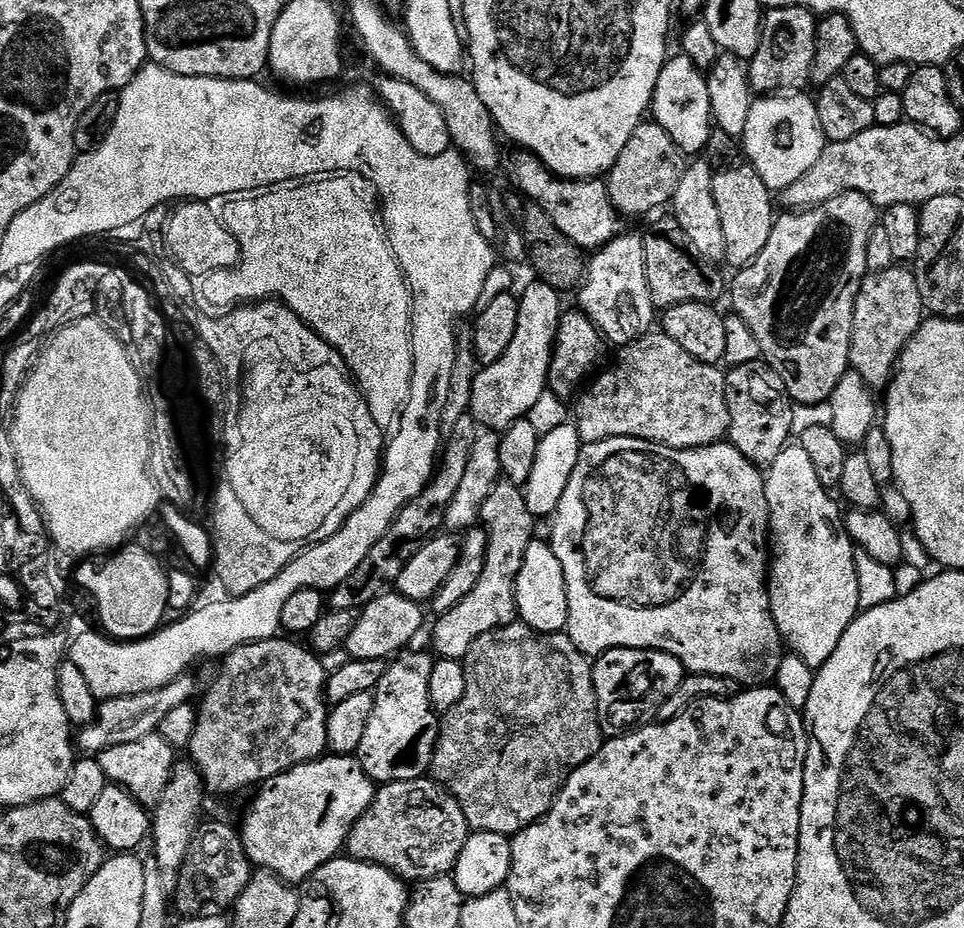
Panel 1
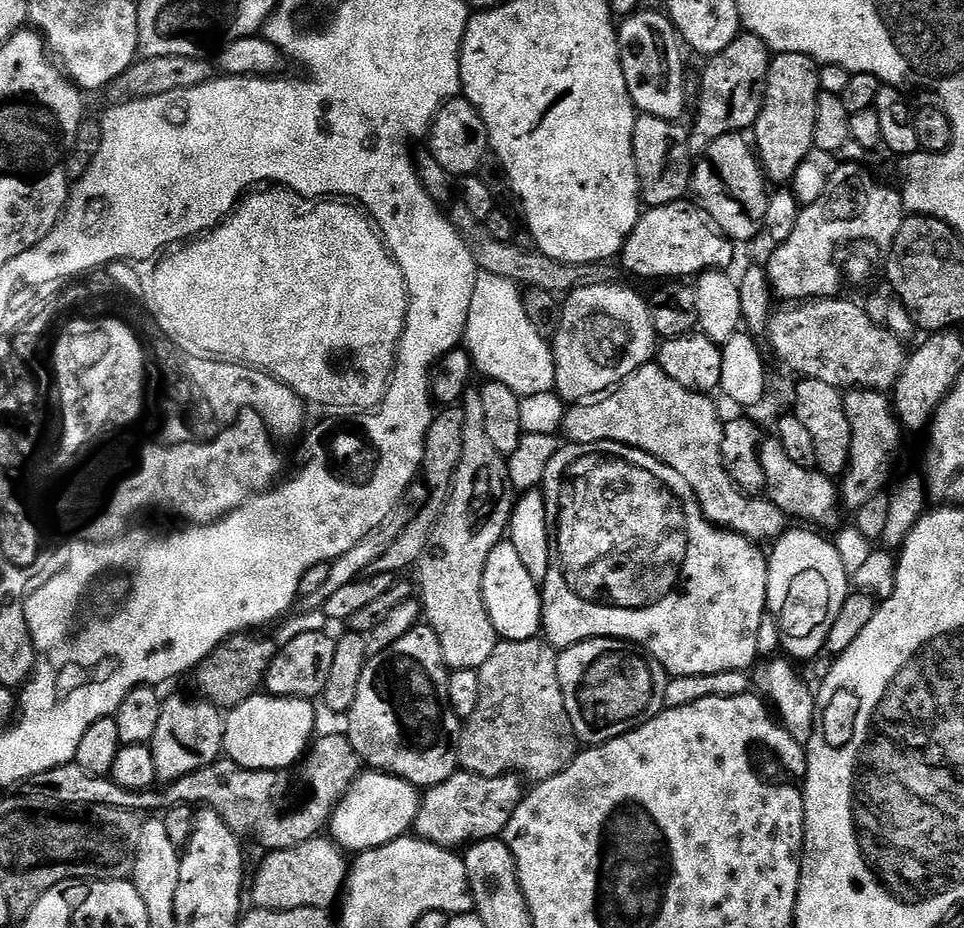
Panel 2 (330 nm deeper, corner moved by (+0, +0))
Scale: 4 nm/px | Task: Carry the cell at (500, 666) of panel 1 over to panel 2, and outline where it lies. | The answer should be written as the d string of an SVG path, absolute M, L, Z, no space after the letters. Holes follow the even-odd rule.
M543 639L526 642L500 640L494 654L478 669L480 697L478 710L470 714L460 734L459 767L475 776L507 776L515 774L528 782L554 778L575 757L578 751L576 731L566 714L566 702L562 698L562 682L558 682L557 649Z

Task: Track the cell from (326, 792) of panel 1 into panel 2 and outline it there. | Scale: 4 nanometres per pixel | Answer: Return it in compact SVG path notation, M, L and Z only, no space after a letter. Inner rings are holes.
M361 771L342 802L338 802L327 831L337 846L348 854L386 846L386 842L394 842L413 831L421 795L421 789L388 772Z

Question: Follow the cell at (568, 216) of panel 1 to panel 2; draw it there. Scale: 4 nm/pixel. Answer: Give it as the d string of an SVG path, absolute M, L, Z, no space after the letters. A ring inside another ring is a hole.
M685 198L678 202L670 202L666 206L648 208L641 211L638 222L626 238L624 249L620 251L619 263L624 263L624 268L632 276L641 276L644 280L660 280L656 282L672 282L677 278L695 278L702 272L731 269L731 264L736 260L737 245L720 229L706 214L706 210L691 199Z

